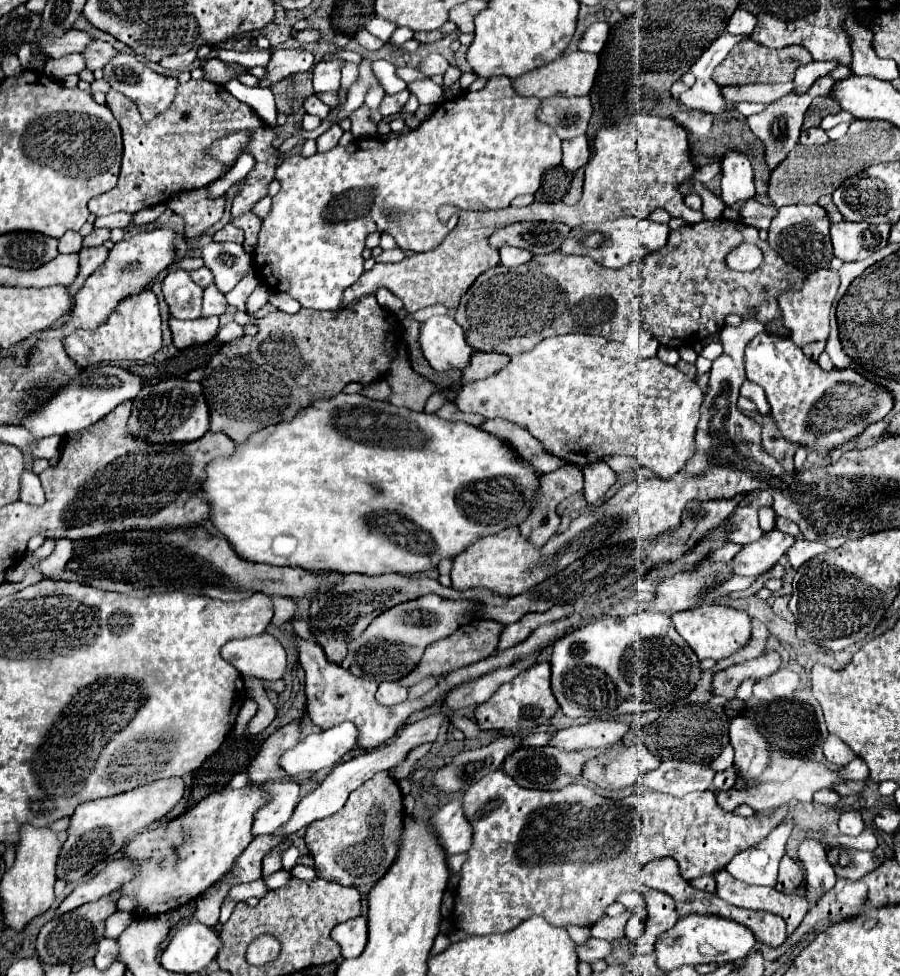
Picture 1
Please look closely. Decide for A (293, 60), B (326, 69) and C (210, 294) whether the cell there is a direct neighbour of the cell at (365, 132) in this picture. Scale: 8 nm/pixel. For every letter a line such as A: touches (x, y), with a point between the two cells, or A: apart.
A: apart
B: apart
C: apart

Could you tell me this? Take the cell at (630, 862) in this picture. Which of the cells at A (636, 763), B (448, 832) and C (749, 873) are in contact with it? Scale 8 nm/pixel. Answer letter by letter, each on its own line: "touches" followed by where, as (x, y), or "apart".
A: touches (590, 785)
B: touches (467, 821)
C: touches (757, 842)

